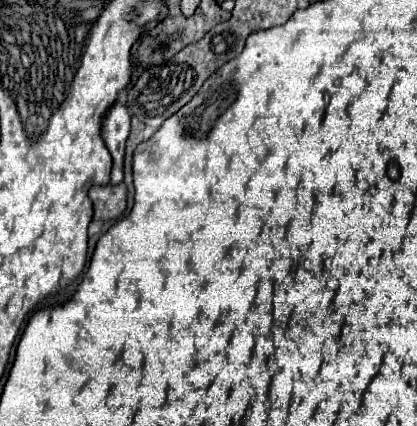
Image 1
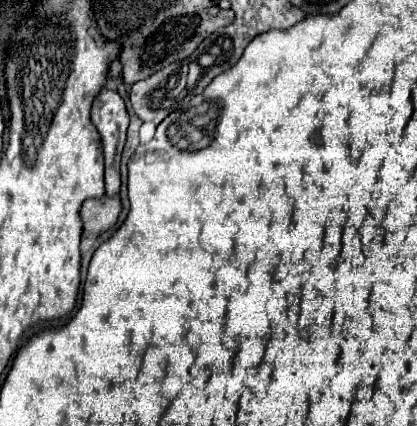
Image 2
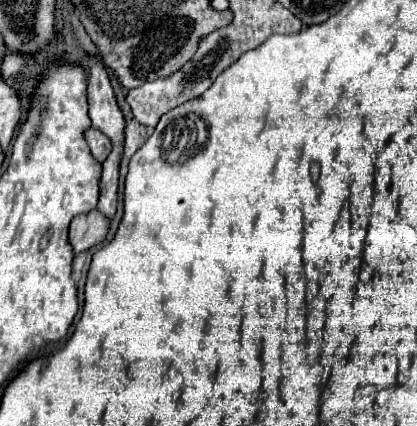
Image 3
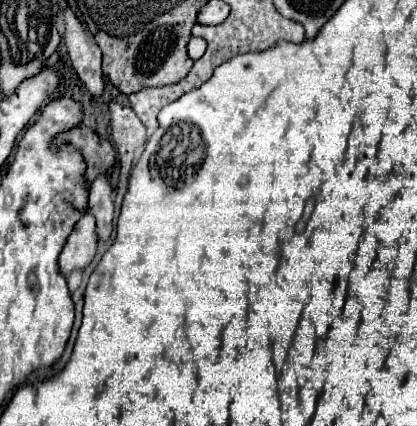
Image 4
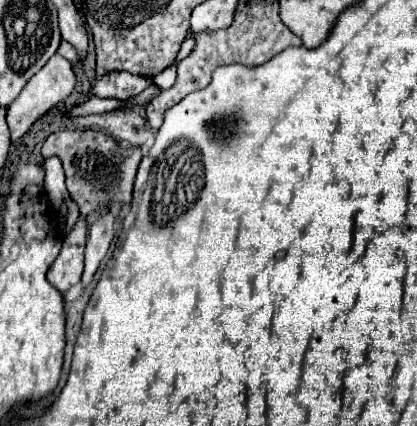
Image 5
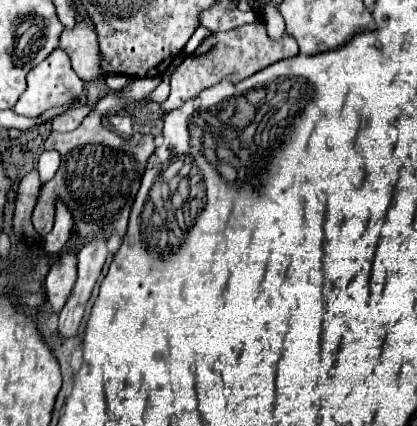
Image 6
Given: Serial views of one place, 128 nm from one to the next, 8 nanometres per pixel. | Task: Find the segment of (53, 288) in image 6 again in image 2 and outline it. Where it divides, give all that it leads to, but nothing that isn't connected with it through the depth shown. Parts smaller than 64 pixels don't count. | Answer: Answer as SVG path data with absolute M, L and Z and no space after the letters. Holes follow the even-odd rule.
M102 196L100 200L86 200L80 208L80 218L86 234L102 234L110 230L120 214L120 198L118 196Z

